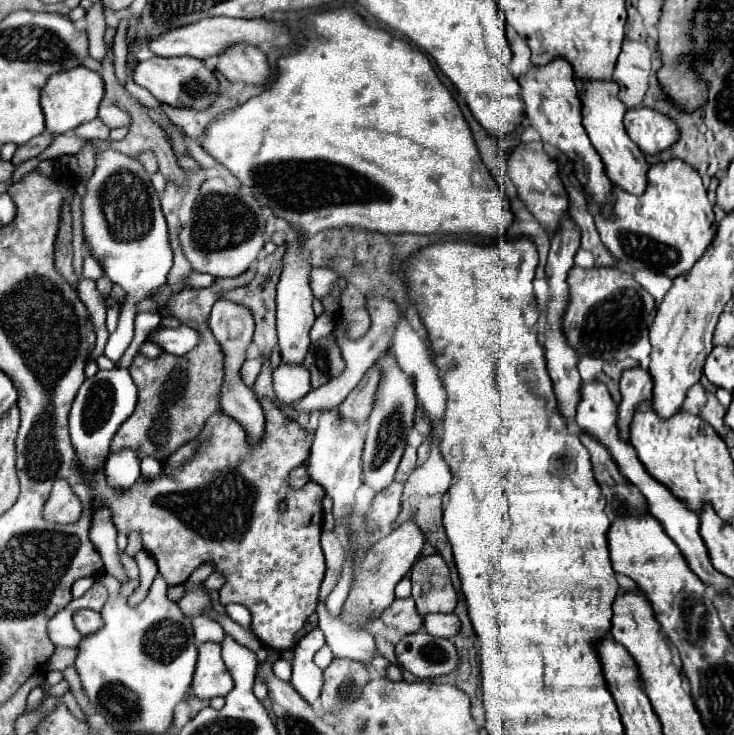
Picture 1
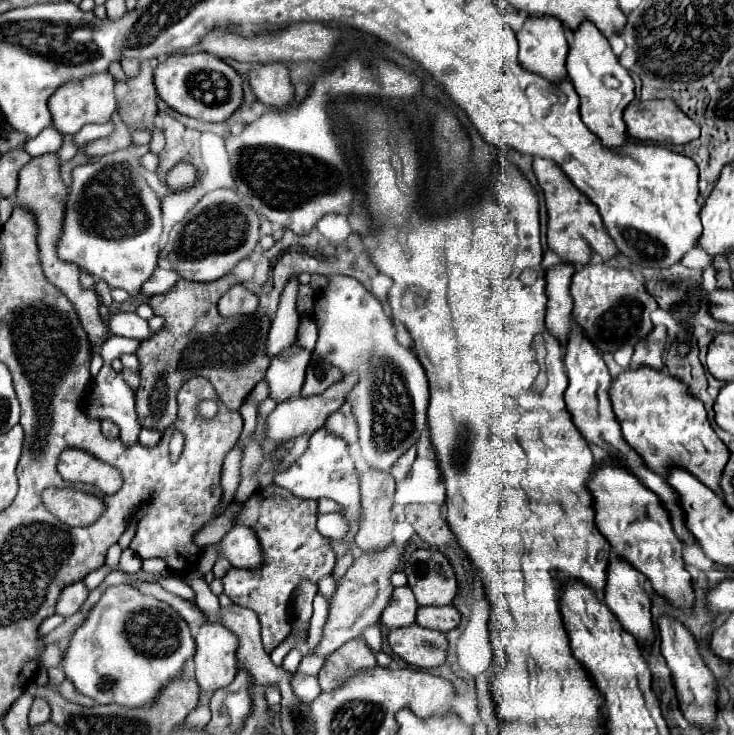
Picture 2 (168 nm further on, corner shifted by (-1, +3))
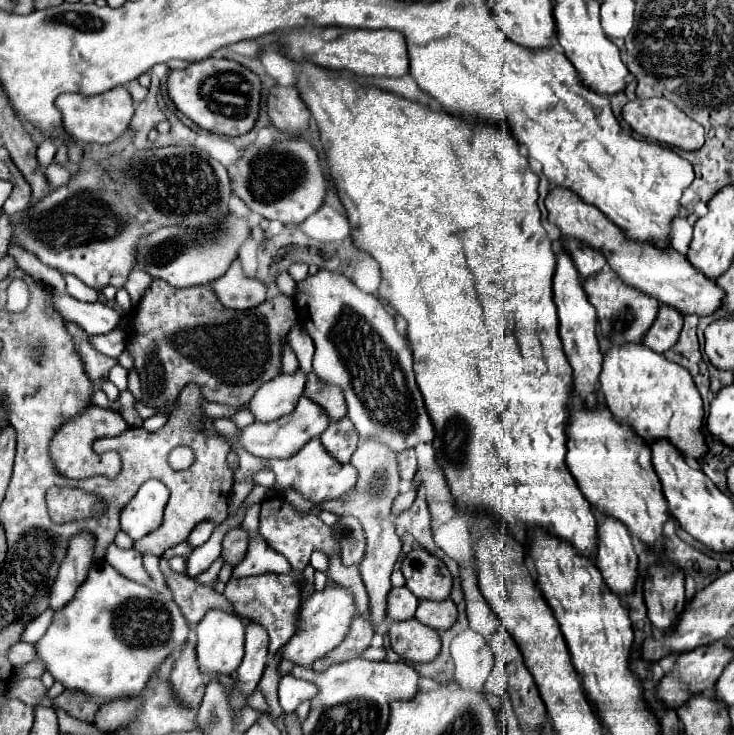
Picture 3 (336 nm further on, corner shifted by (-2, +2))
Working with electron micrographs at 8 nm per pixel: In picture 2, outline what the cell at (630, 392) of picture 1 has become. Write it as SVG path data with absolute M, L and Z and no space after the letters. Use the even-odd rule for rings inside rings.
M656 326L644 340L640 340L634 346L634 356L630 362L630 368L640 368L640 366L650 366L654 370L662 368L662 356L666 352L668 344L668 330L666 326Z

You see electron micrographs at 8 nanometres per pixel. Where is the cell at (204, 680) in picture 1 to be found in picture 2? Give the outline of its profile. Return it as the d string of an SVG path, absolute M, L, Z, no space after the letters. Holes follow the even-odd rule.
M204 622L196 636L196 680L202 690L218 690L228 686L236 672L236 634L222 624Z

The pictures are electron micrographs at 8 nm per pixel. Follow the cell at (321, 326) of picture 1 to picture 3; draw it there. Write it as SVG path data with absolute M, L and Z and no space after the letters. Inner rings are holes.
M295 325L287 339L291 341L291 349L295 351L297 359L299 359L299 367L309 373L311 371L311 357L313 357L313 339L307 335L307 331L303 329L303 325Z

